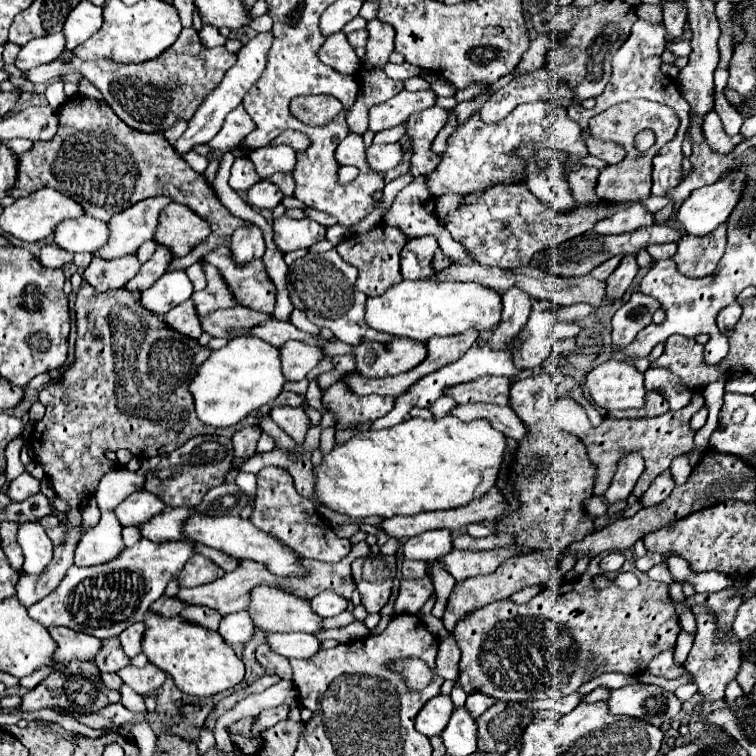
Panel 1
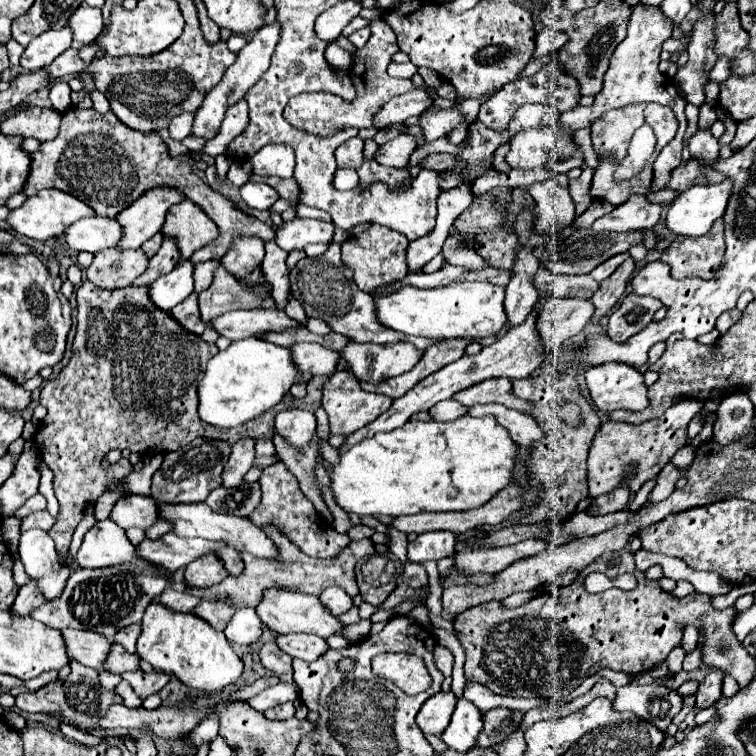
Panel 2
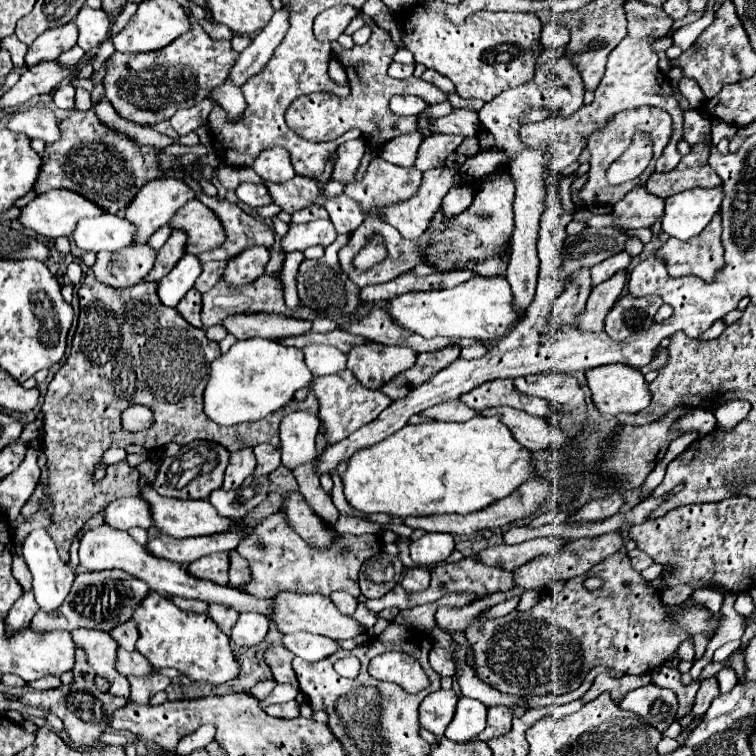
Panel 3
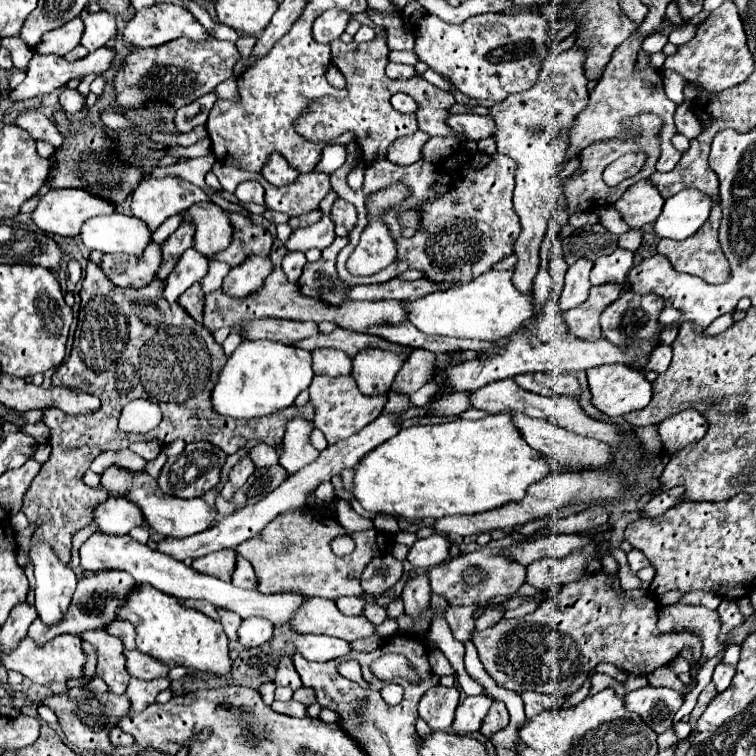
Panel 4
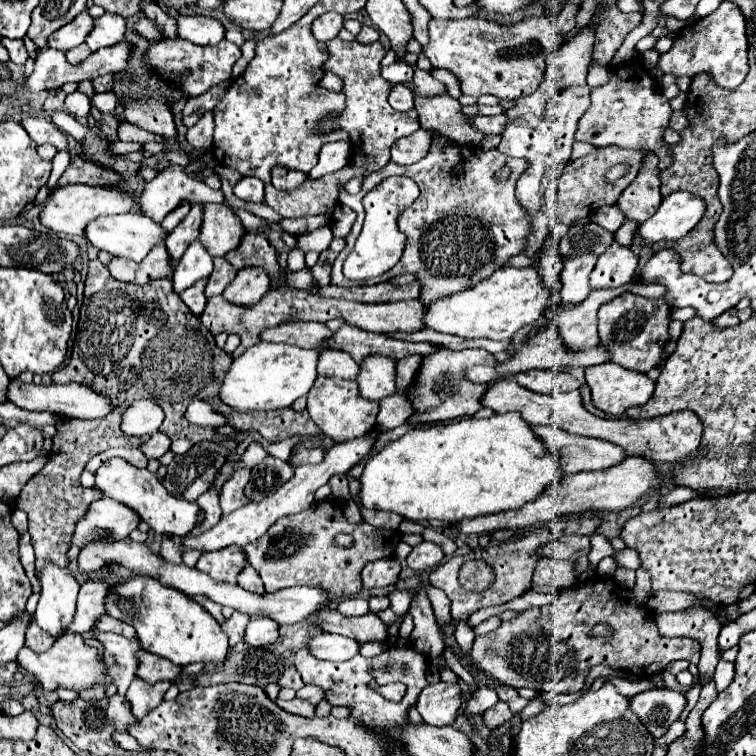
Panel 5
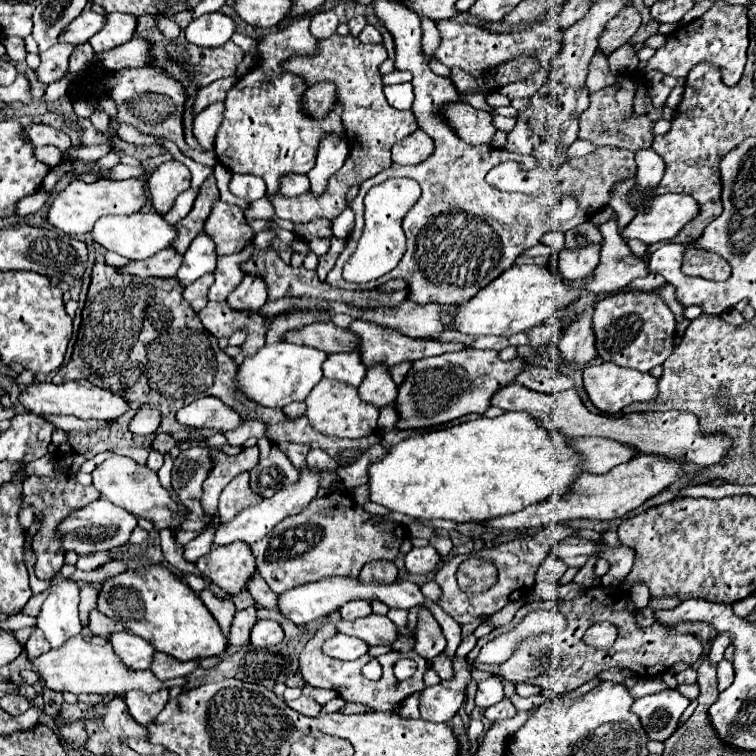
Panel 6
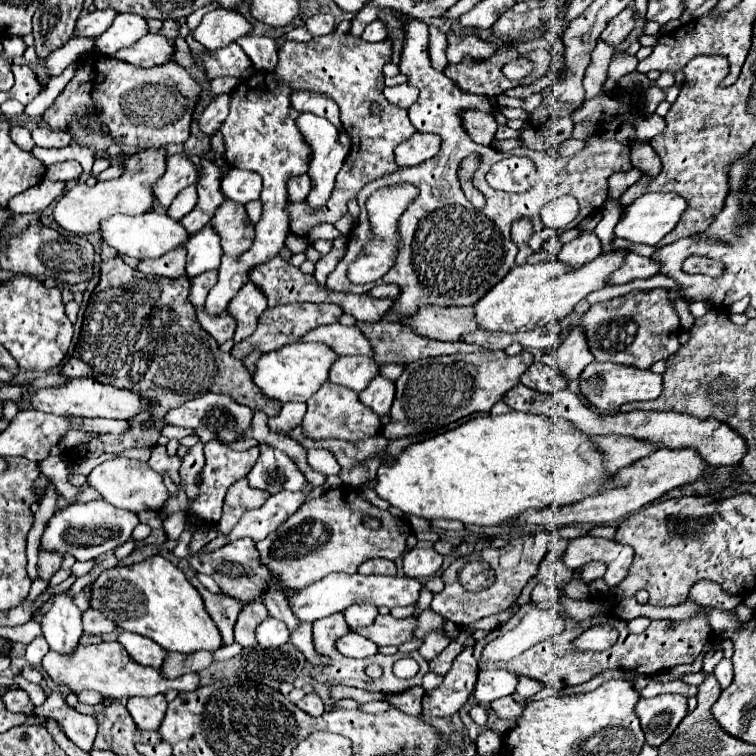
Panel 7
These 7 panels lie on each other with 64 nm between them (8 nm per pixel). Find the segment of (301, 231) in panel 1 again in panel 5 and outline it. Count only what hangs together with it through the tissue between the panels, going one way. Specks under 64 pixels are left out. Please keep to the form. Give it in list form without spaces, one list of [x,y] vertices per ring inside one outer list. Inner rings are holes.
[[[327,212],[325,214],[327,223],[324,228],[320,228],[320,230],[314,230],[314,232],[310,232],[310,234],[306,234],[306,236],[298,236],[298,246],[300,246],[300,250],[304,250],[304,252],[324,252],[328,246],[330,246],[330,242],[332,242],[332,229],[331,229],[331,212]]]

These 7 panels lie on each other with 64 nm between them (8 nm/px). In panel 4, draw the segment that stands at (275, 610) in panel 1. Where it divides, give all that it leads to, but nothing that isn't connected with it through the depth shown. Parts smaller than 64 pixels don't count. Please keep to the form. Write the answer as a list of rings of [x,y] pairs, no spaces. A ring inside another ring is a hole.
[[[312,598],[308,600],[296,616],[290,620],[296,632],[312,632],[312,634],[328,634],[348,642],[370,638],[376,632],[376,626],[366,616],[344,616],[334,600],[328,598]]]

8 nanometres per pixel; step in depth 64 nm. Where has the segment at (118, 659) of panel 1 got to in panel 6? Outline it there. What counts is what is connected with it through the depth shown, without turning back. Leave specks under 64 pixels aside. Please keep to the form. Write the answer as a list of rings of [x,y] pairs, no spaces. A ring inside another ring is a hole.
[[[156,652],[154,654],[154,662],[150,666],[150,670],[154,672],[156,678],[160,680],[168,680],[168,678],[178,678],[178,676],[188,676],[190,672],[200,668],[200,660],[188,660],[188,662],[180,662],[174,656],[168,656],[164,652]]]

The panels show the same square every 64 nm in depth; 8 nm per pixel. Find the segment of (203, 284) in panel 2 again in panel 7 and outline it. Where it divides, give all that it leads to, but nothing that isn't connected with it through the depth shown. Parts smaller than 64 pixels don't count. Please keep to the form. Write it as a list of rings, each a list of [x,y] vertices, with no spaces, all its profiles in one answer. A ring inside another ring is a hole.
[[[256,74],[244,84],[236,86],[232,92],[230,114],[220,128],[226,142],[226,160],[234,168],[254,170],[262,176],[264,186],[260,202],[264,212],[256,222],[256,240],[252,248],[242,256],[222,256],[222,264],[218,268],[218,284],[210,290],[204,304],[204,312],[210,316],[220,316],[220,312],[226,312],[232,296],[236,296],[236,292],[248,284],[248,272],[256,268],[256,264],[272,260],[272,256],[278,256],[284,248],[284,240],[290,230],[290,216],[286,212],[288,180],[306,172],[310,160],[310,148],[294,124],[298,112],[290,108],[288,96],[290,88],[278,84],[274,74]]]

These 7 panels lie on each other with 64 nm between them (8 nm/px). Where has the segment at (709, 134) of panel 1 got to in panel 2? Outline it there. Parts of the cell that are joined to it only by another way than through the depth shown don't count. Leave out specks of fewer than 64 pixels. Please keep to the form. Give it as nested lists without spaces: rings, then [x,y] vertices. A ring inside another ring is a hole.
[[[704,104],[700,108],[700,120],[698,120],[698,124],[702,128],[710,128],[710,124],[714,124],[714,122],[716,122],[716,110],[710,104]]]

